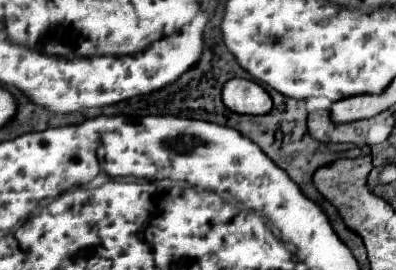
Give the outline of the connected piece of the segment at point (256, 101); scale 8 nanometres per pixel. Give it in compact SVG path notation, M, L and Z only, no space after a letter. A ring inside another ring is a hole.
M233 78L223 86L223 104L237 114L267 114L271 96L253 80Z

